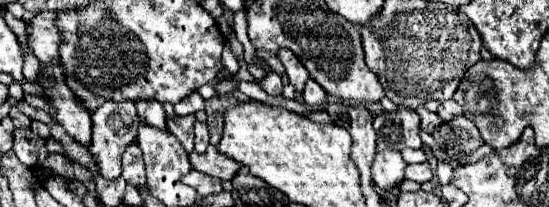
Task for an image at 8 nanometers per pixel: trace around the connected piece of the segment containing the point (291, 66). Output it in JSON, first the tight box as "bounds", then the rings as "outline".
{"bounds":[277,50,309,92],"outline":[[[279,50],[277,58],[283,62],[285,72],[289,76],[289,82],[297,88],[297,92],[301,92],[303,86],[305,86],[305,82],[307,82],[307,78],[309,78],[307,68],[297,60],[297,56],[291,50]]]}

